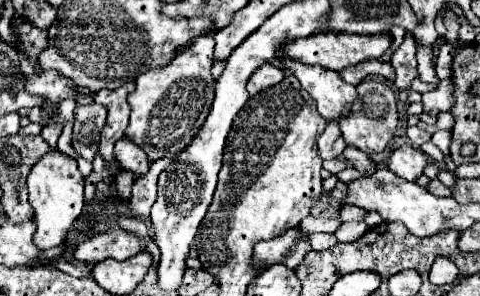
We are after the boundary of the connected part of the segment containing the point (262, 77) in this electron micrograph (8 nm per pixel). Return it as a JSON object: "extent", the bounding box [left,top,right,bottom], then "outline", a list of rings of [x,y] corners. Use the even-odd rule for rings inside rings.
{"extent":[248,63,286,97],"outline":[[[270,63],[262,65],[262,67],[250,77],[250,81],[248,81],[248,93],[250,93],[250,97],[254,97],[256,93],[260,93],[262,89],[268,89],[268,87],[280,83],[284,77],[286,77],[286,75],[284,75],[284,71],[282,71],[280,67],[270,65]]]}

